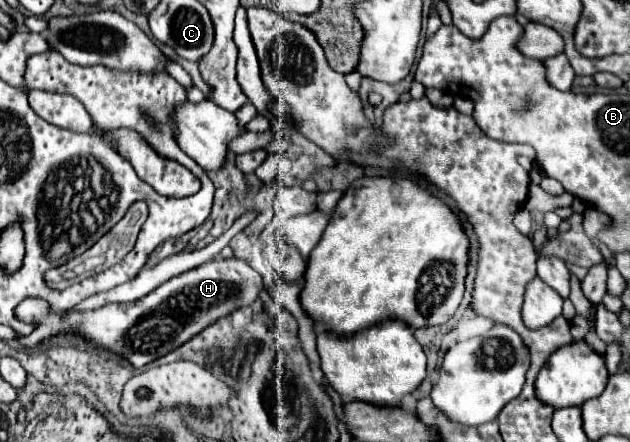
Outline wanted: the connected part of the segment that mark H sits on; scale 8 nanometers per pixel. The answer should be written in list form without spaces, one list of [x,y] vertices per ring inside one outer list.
[[[236,258],[212,260],[168,280],[166,284],[158,286],[154,292],[136,302],[110,304],[94,312],[74,312],[68,316],[64,316],[64,312],[50,314],[46,302],[26,300],[22,302],[22,306],[18,306],[16,314],[26,322],[36,322],[38,328],[30,336],[20,338],[18,342],[26,348],[32,348],[50,334],[72,332],[86,336],[100,348],[124,356],[134,368],[140,368],[154,362],[158,356],[176,350],[178,346],[182,346],[182,342],[196,336],[200,330],[204,330],[218,318],[234,312],[236,308],[252,304],[260,290],[262,278],[248,266],[248,262]]]

